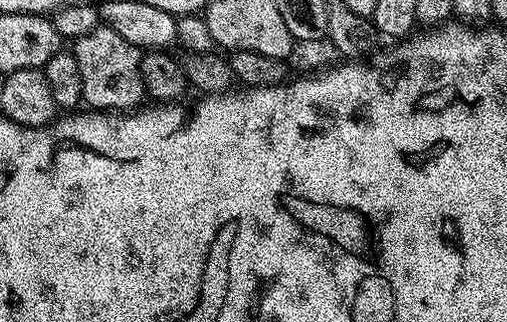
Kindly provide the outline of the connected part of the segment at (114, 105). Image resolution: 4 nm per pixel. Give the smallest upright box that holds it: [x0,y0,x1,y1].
[70,25,146,113]

